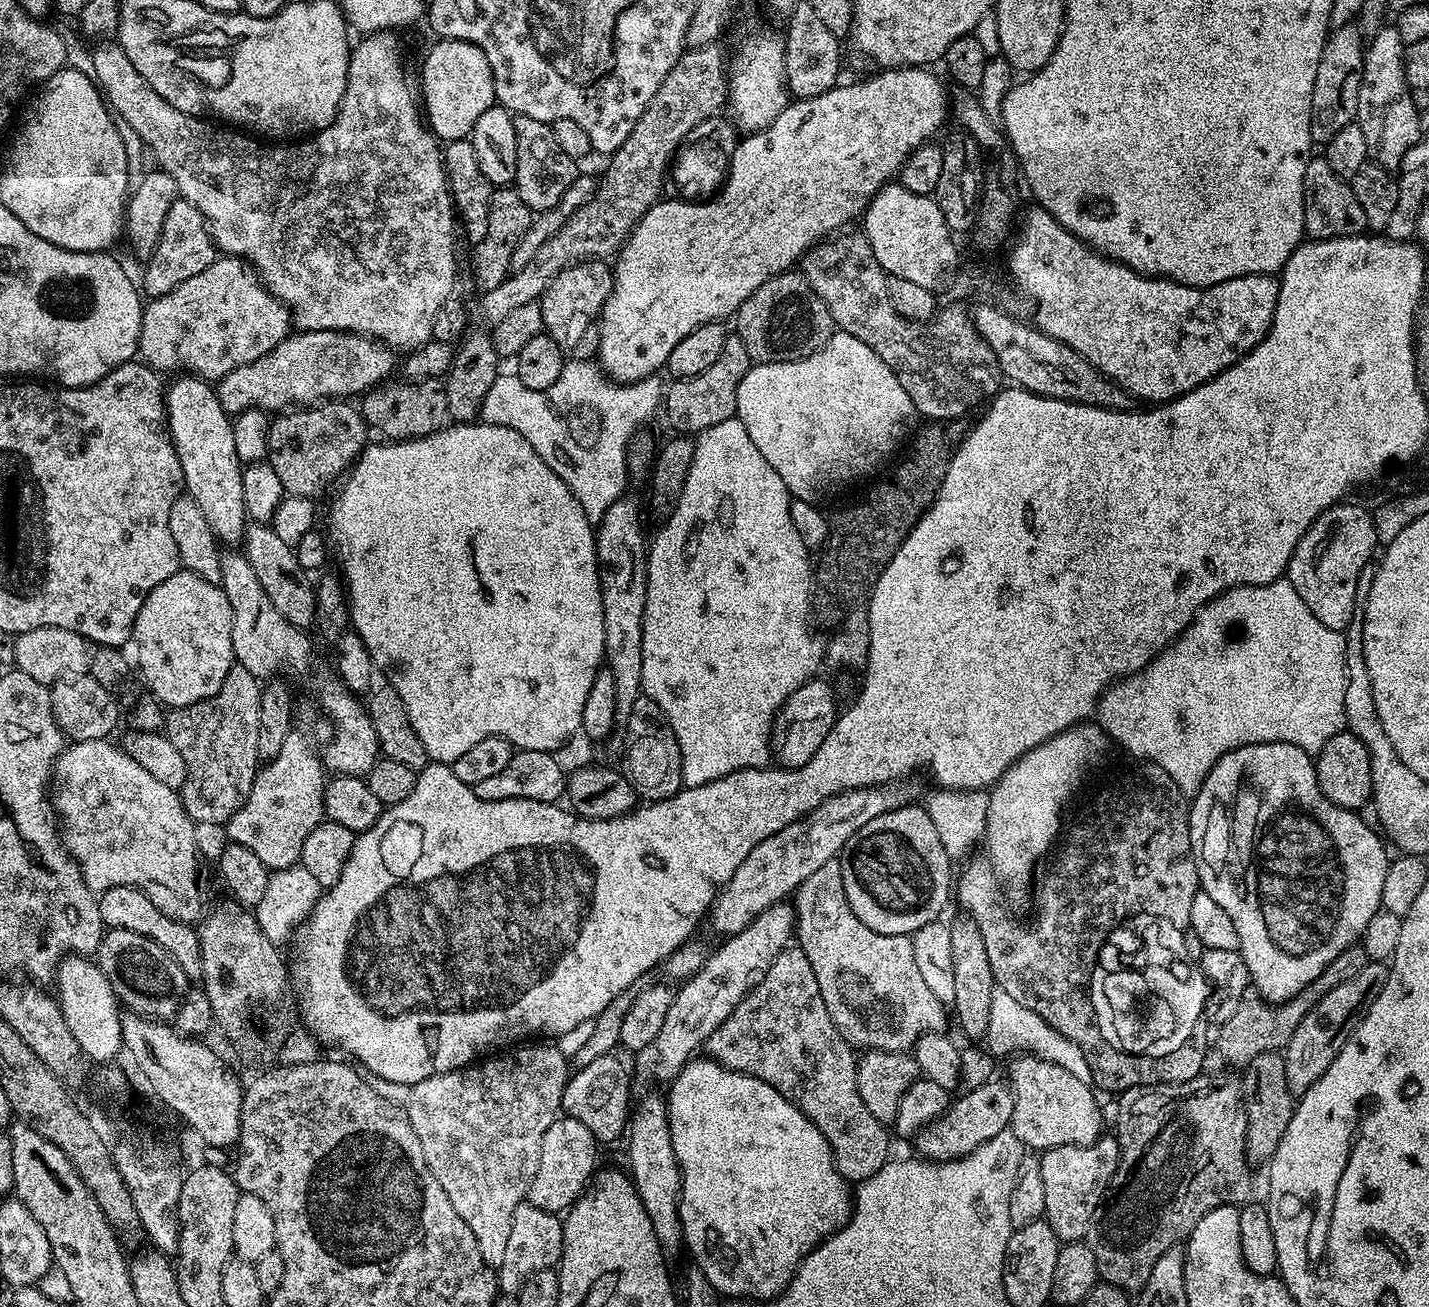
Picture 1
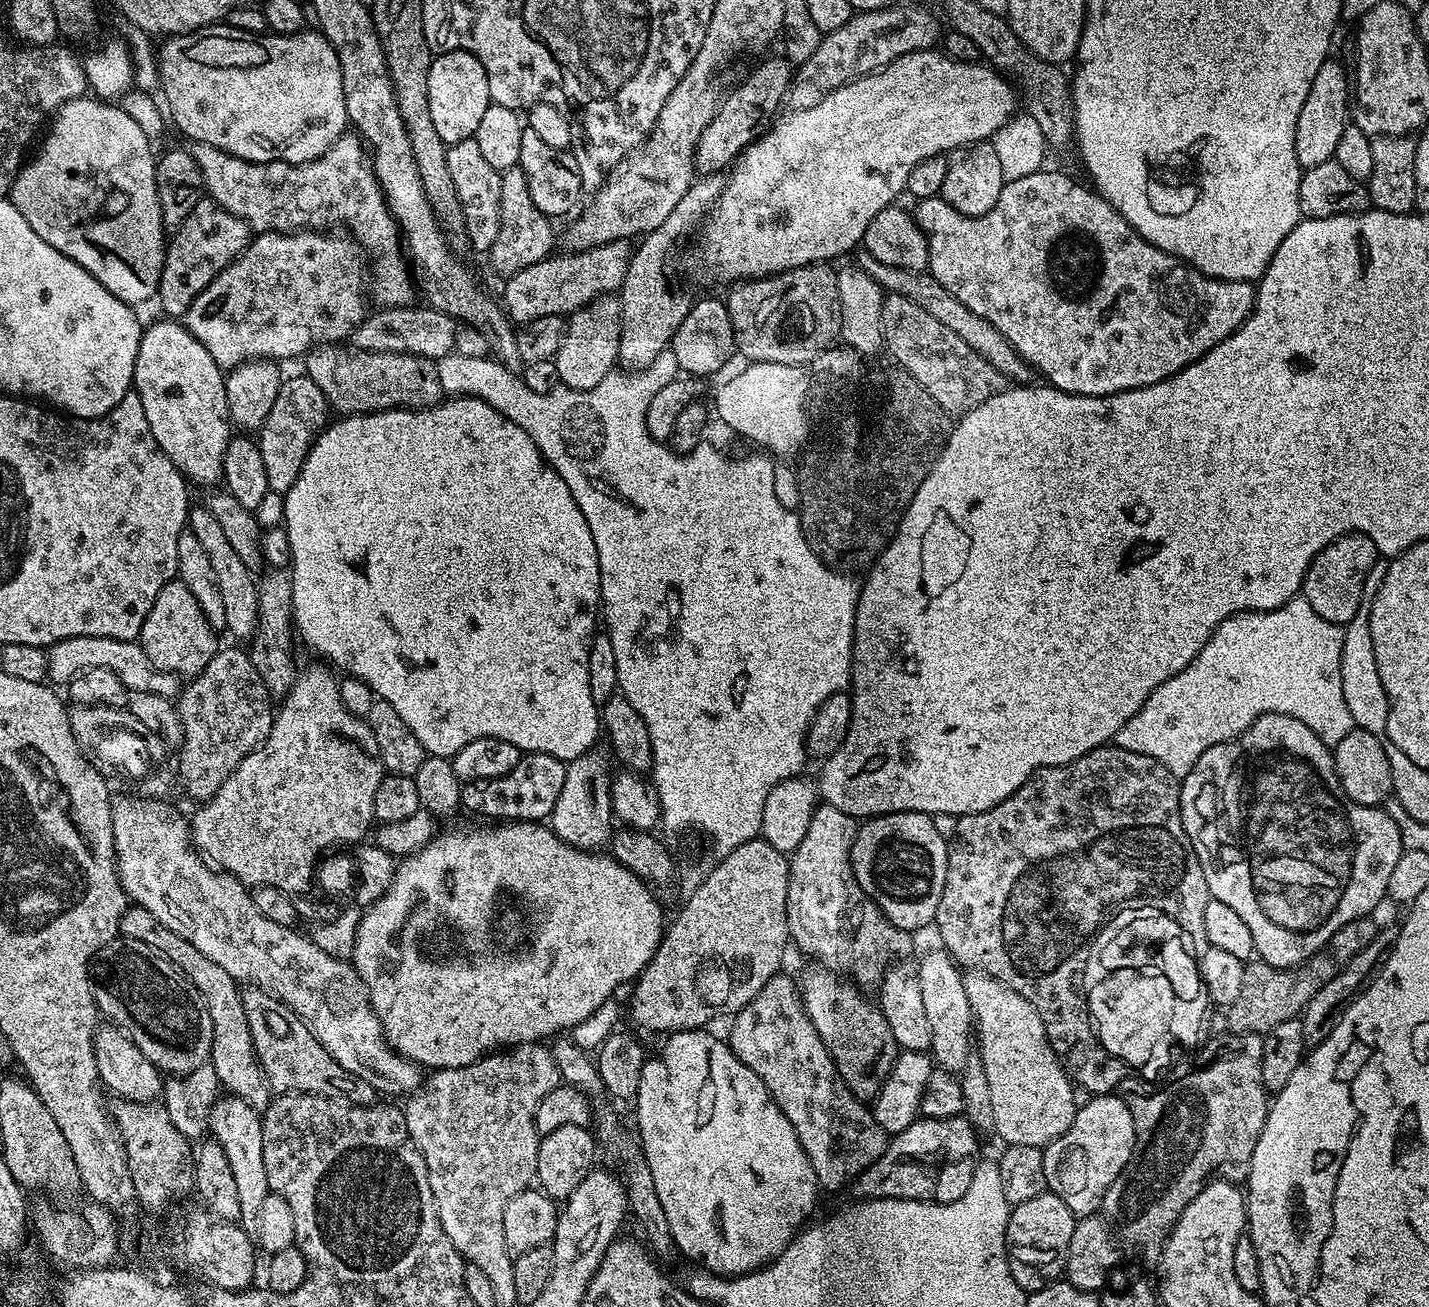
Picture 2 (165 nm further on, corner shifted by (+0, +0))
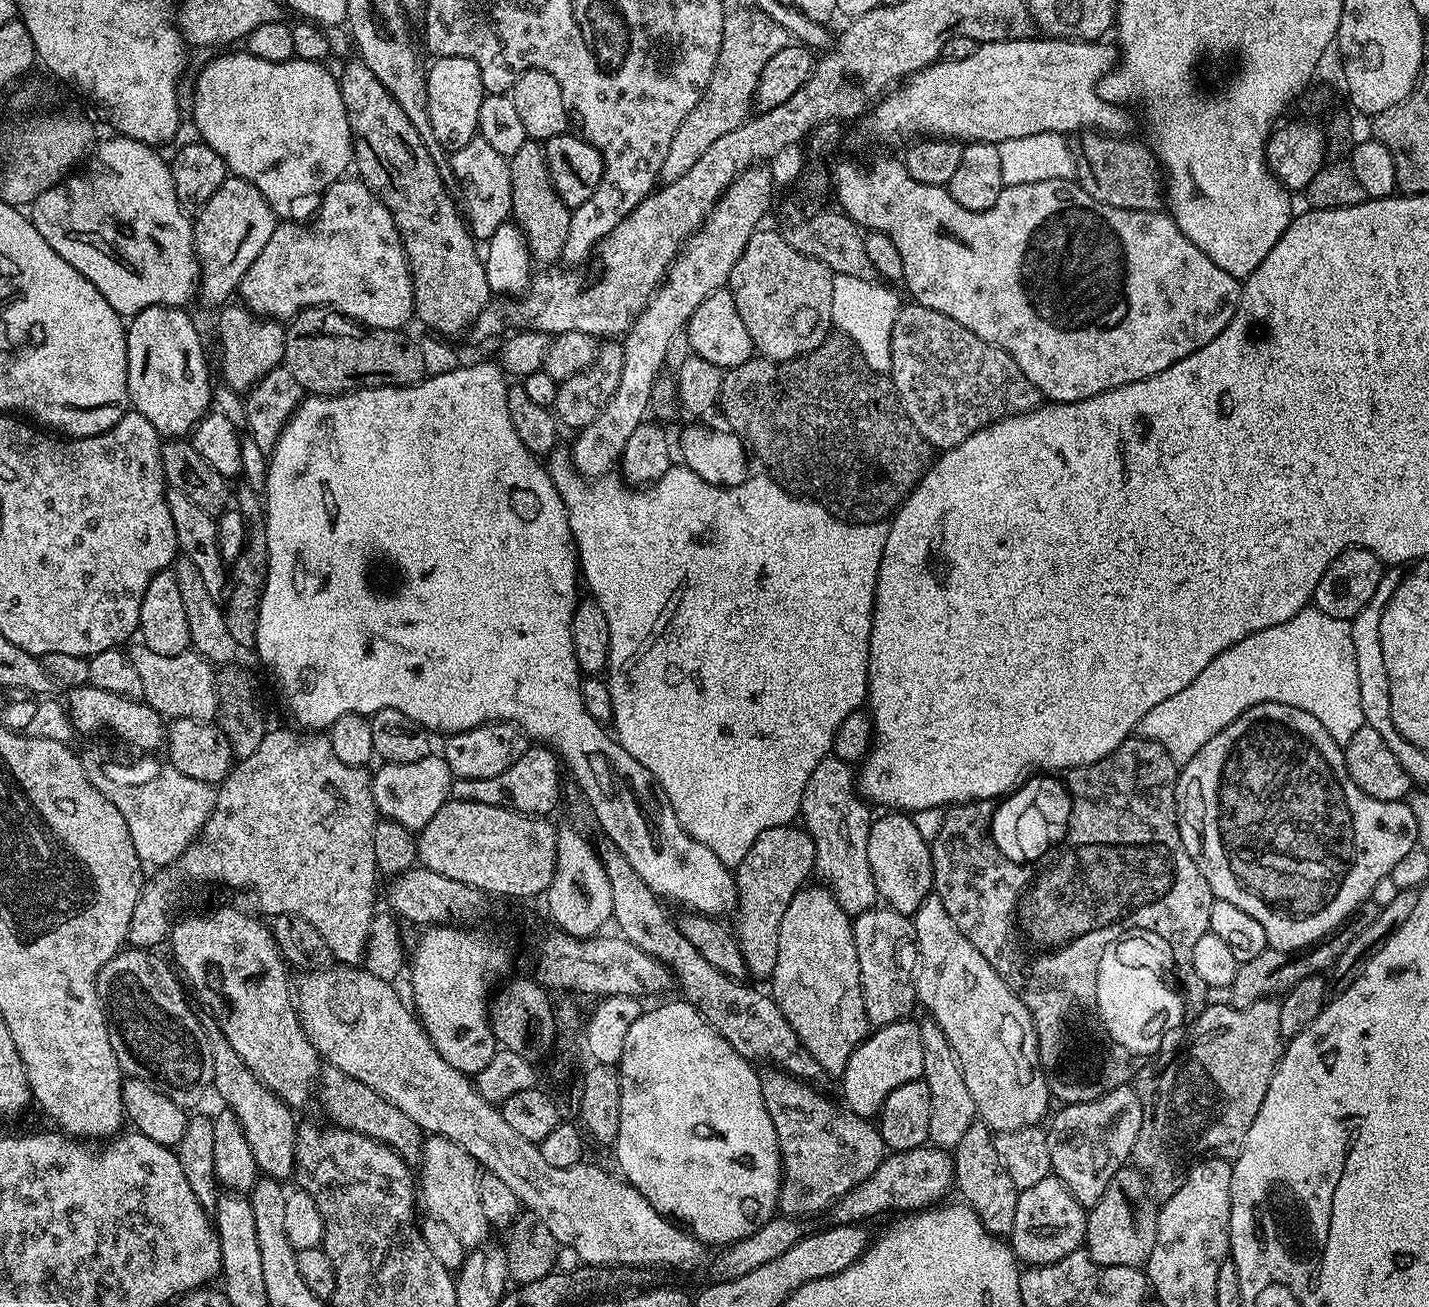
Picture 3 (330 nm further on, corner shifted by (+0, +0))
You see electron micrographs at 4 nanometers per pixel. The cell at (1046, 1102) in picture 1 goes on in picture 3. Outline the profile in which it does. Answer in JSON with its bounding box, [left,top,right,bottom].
[914,894,1050,1133]

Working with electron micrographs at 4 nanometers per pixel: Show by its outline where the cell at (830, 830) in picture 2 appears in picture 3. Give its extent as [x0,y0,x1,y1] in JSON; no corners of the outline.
[799,754,878,918]

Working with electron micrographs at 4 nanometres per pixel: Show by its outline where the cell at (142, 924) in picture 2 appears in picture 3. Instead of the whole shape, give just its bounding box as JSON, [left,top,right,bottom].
[211,1038,298,1182]

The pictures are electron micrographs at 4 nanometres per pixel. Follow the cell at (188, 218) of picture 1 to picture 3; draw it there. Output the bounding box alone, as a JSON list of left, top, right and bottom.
[192,174,278,310]

